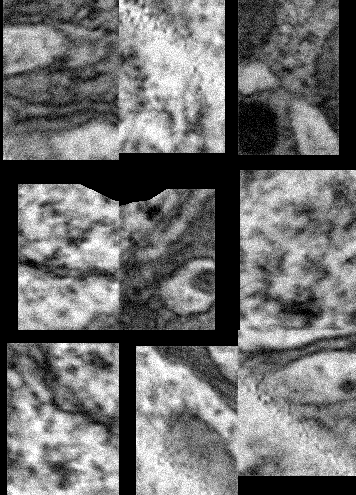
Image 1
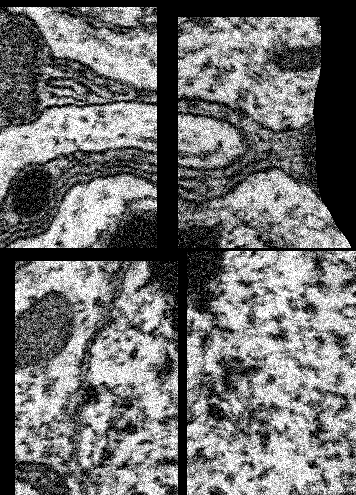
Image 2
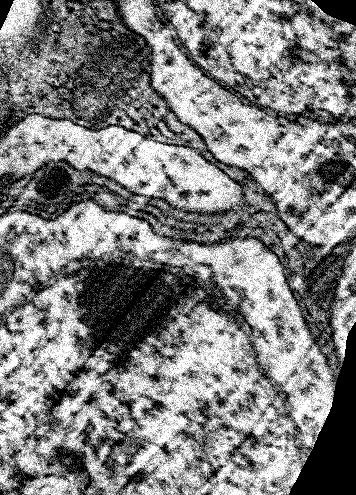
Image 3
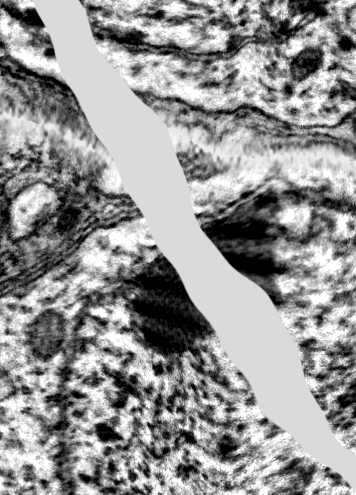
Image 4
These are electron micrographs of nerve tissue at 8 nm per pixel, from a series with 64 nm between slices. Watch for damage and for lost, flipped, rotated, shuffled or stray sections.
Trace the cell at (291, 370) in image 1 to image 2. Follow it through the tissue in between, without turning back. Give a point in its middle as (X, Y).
(117, 126)

